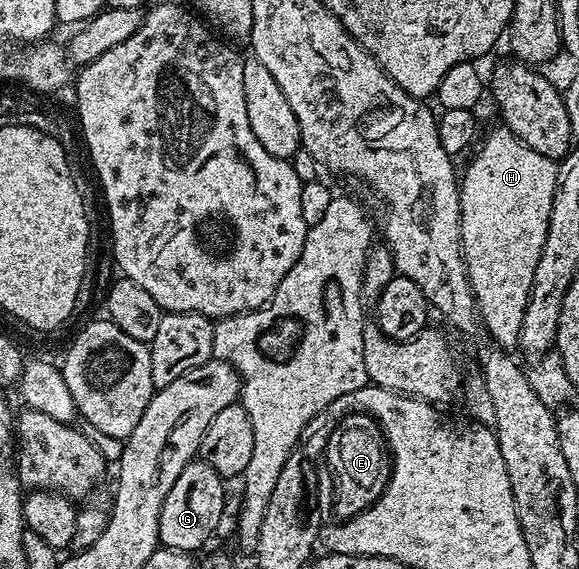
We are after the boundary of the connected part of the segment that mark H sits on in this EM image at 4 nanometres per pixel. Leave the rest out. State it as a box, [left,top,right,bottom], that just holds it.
[460,127,558,351]

